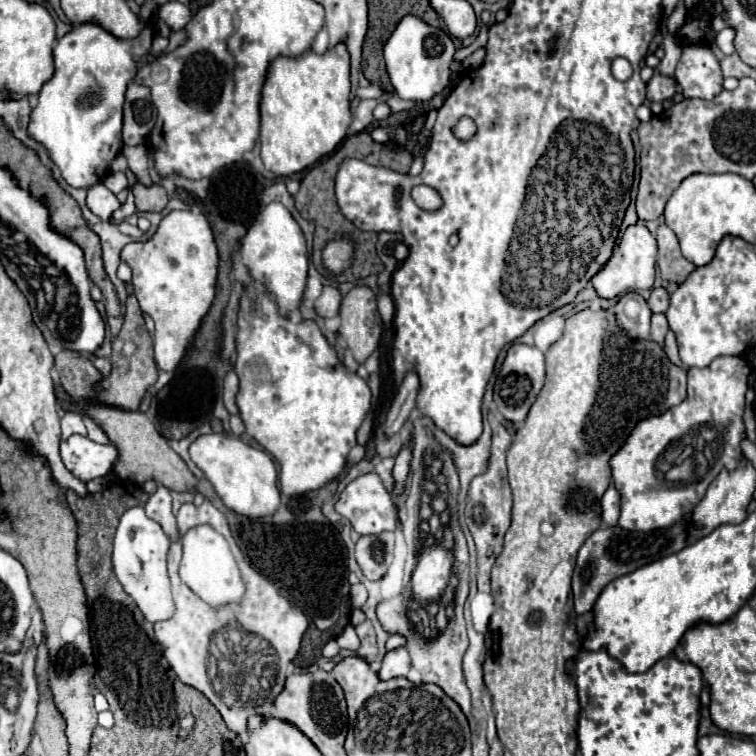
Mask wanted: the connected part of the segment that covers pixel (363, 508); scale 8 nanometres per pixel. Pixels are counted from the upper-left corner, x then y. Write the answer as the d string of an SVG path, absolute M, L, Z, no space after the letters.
M367 473L367 475L357 477L355 481L351 481L345 487L345 491L341 493L341 497L335 505L335 511L339 515L347 517L359 535L377 535L381 531L397 529L397 507L375 473Z

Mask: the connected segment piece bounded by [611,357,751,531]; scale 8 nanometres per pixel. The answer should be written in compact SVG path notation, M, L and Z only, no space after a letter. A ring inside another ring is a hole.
M717 357L709 367L693 367L687 371L687 399L681 405L669 409L665 415L649 417L635 425L625 445L611 459L613 483L621 493L619 527L627 531L633 531L635 527L637 531L671 527L673 523L681 521L685 515L691 513L693 505L703 499L705 489L723 467L737 467L741 459L741 439L745 437L743 411L749 373L749 365L741 357Z

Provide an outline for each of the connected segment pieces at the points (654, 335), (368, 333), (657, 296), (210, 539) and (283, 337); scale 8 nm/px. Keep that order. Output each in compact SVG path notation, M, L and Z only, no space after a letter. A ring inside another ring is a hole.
M653 315L651 317L651 339L663 347L667 331L669 331L669 323L667 323L665 315Z
M353 287L341 303L339 337L347 341L357 363L363 363L381 339L381 315L377 311L375 293L367 287Z
M663 287L653 289L647 303L649 303L649 309L651 309L653 313L665 313L667 307L669 307L669 293L667 293Z
M199 525L185 533L181 545L183 545L183 559L181 559L179 575L181 575L183 583L187 587L191 587L191 591L195 591L195 595L199 595L199 599L209 603L211 607L223 607L227 603L239 603L243 599L245 585L241 581L239 567L229 551L229 545L223 535L219 535L213 527Z
M249 283L241 293L235 371L239 377L235 403L245 423L245 431L277 459L281 467L281 493L299 495L321 489L345 471L347 455L357 443L355 433L371 407L369 385L355 373L347 373L345 365L337 359L335 351L329 347L313 321L293 325L289 319L281 317L275 301L261 283Z

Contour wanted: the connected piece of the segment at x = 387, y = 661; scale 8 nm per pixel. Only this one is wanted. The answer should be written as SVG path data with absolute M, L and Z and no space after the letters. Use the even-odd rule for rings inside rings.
M399 647L399 649L389 651L383 657L383 663L381 663L381 669L377 675L383 681L393 679L393 677L405 677L409 673L409 667L411 667L411 657L405 647Z

